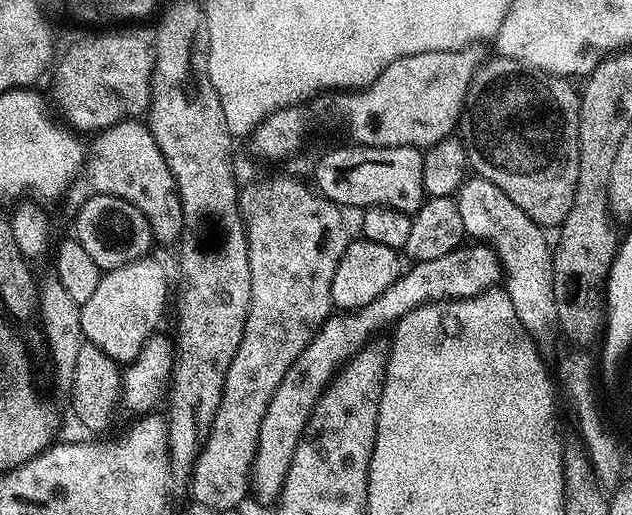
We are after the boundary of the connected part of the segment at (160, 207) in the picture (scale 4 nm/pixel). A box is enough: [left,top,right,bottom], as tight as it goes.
[87,119,184,242]

